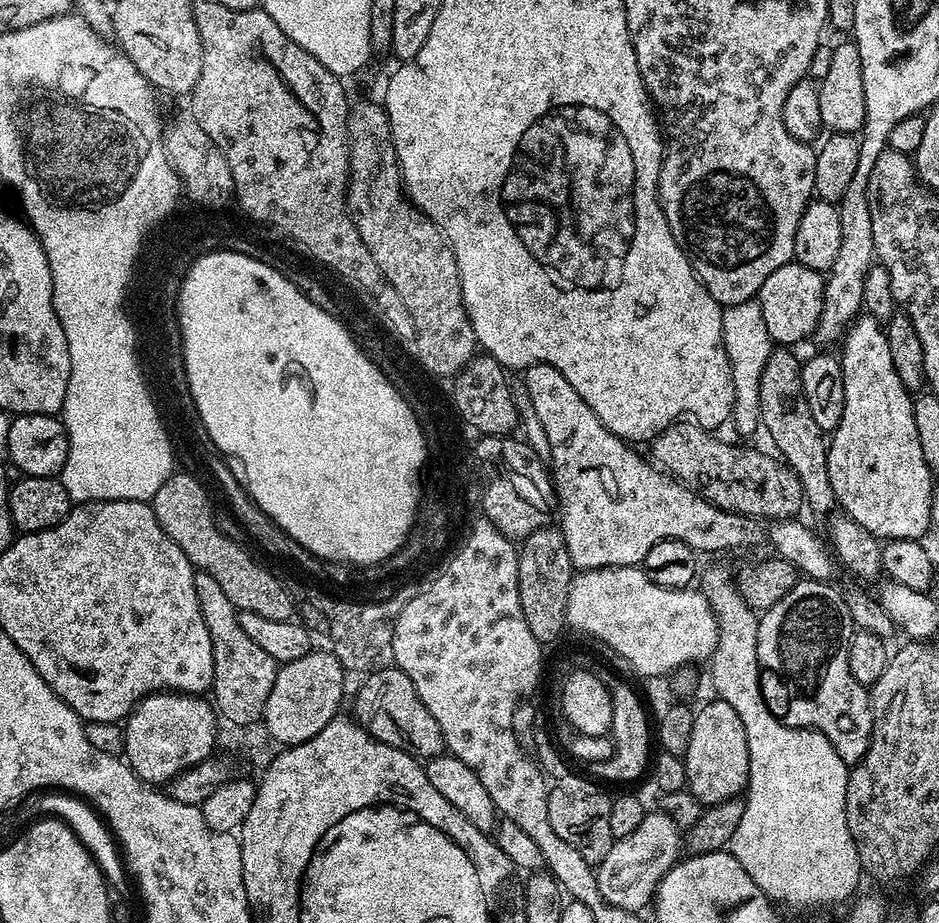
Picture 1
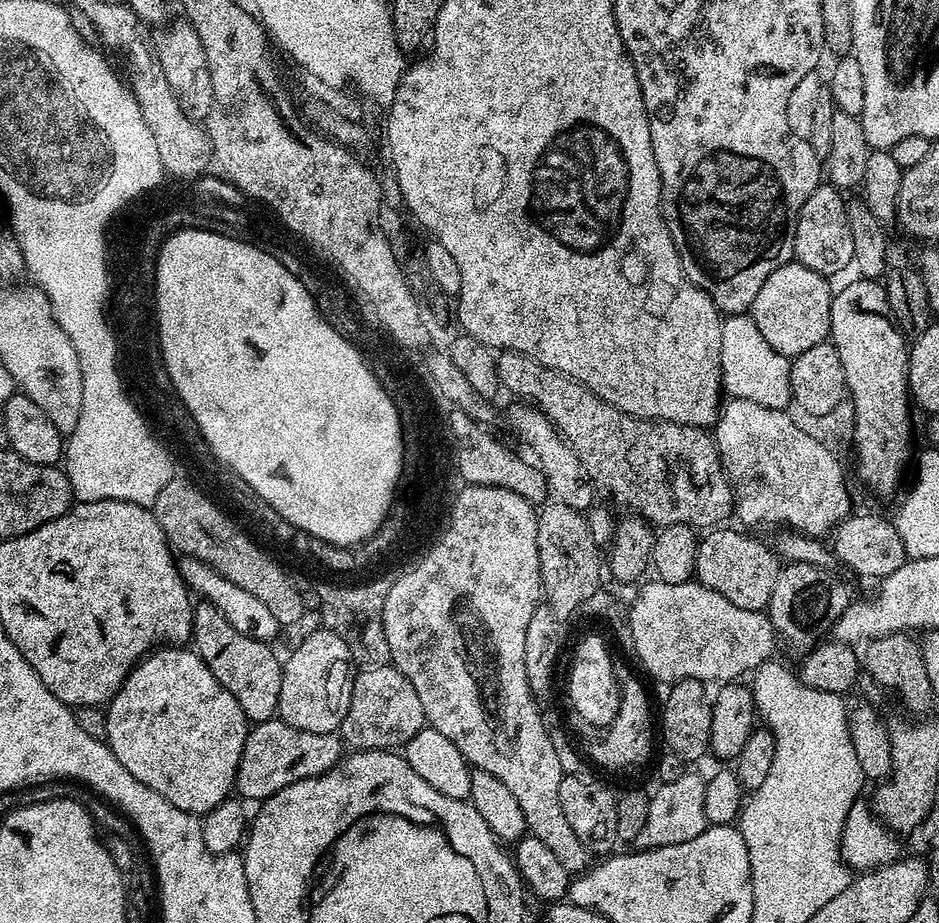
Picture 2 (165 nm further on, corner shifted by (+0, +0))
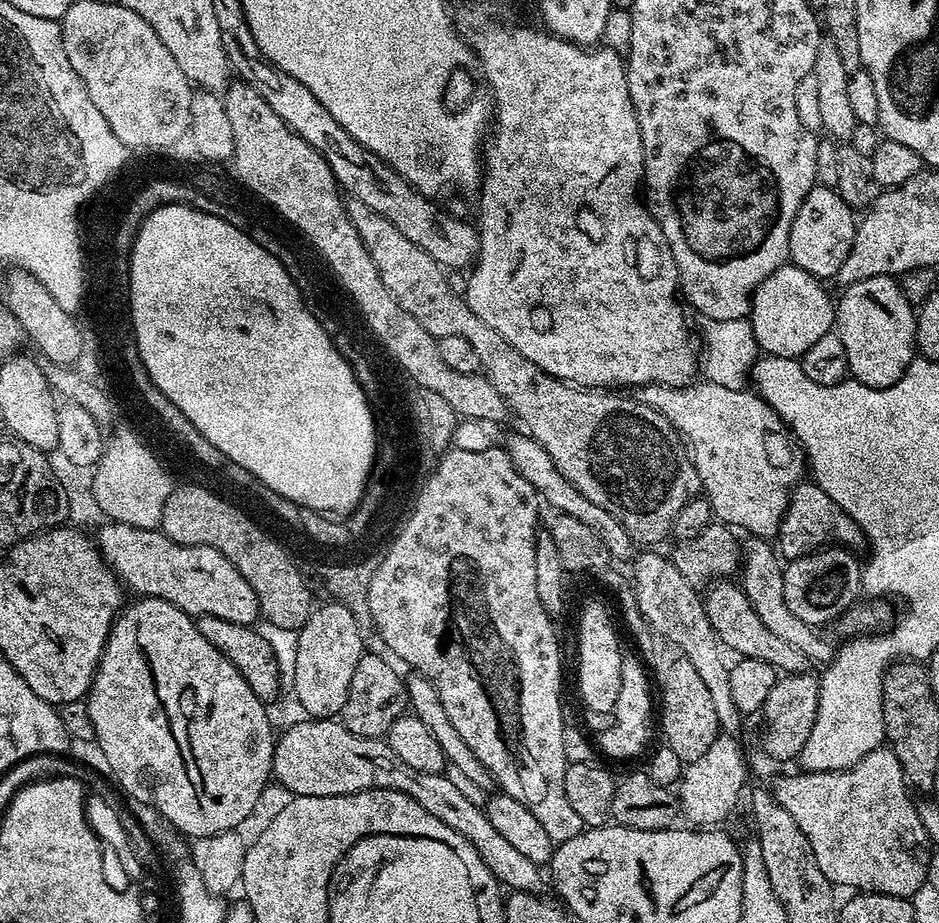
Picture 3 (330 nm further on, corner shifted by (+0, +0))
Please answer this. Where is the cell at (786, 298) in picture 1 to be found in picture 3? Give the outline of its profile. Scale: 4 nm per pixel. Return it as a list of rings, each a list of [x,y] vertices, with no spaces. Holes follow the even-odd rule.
[[[785,262],[762,282],[762,286],[758,286],[752,296],[750,319],[761,353],[791,360],[802,358],[822,334],[833,331],[836,322],[834,300],[820,284],[823,283],[806,270]]]

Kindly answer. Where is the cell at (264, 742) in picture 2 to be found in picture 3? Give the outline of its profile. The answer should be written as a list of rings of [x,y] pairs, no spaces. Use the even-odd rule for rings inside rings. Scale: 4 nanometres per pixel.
[[[303,718],[292,724],[284,733],[275,737],[276,749],[272,755],[272,776],[292,796],[345,796],[358,794],[371,788],[398,790],[414,798],[421,811],[434,814],[438,822],[446,822],[450,830],[462,834],[478,850],[478,858],[499,880],[505,889],[512,892],[543,893],[544,876],[541,869],[530,858],[515,848],[494,826],[483,808],[474,806],[444,772],[426,774],[414,770],[402,762],[394,750],[390,750],[387,739],[366,738],[350,734],[346,726],[336,718]]]

